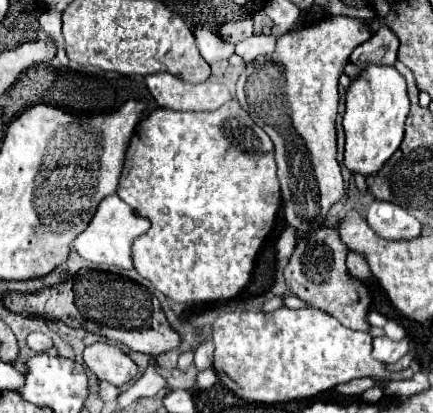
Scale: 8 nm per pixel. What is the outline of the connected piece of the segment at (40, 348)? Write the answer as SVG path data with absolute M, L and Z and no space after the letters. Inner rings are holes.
M32 332L27 337L27 345L36 353L47 352L50 348L53 347L53 342L44 333ZM32 339L32 341L30 341Z

